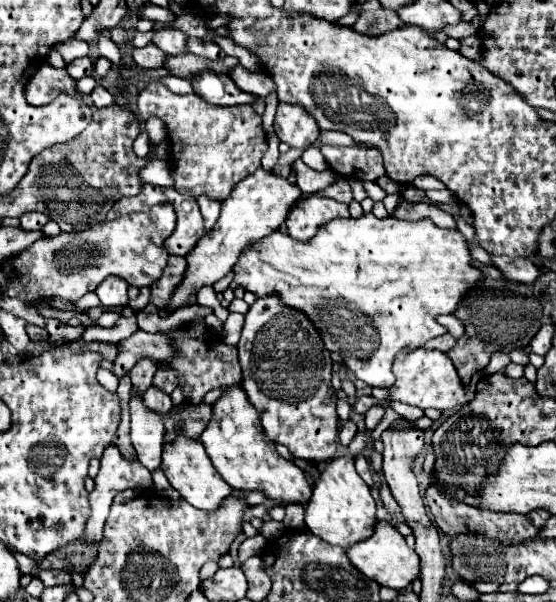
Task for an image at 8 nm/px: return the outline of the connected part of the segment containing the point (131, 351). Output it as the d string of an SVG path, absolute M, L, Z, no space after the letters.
M137 331L129 339L119 343L121 353L117 355L113 363L113 375L119 379L127 375L133 369L133 363L141 359L141 355L149 355L149 359L161 361L161 359L171 359L175 355L171 347L171 339L163 333L147 333L147 331Z

